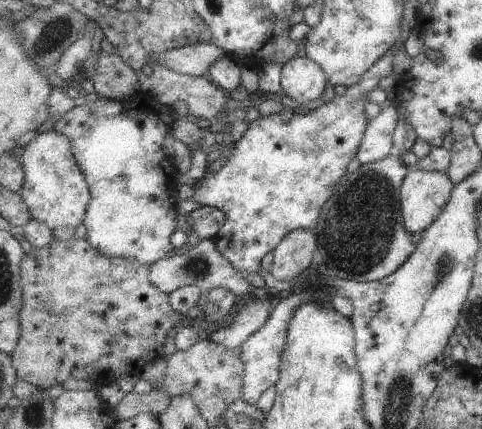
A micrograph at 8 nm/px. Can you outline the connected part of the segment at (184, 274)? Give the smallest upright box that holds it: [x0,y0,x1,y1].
[151,239,252,297]

